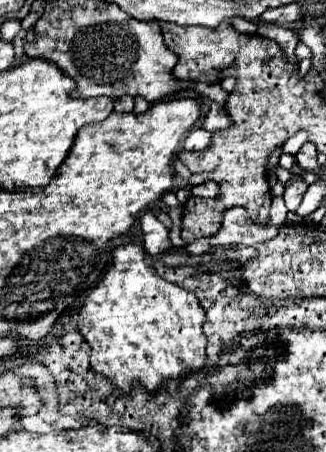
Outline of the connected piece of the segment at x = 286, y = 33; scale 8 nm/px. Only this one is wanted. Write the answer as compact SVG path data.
M260 24L258 26L258 34L264 38L272 38L274 42L280 44L280 48L284 50L284 54L288 56L290 62L298 62L298 58L294 56L294 48L298 44L298 32L294 32L294 28L286 28L286 26L274 26L274 24Z

